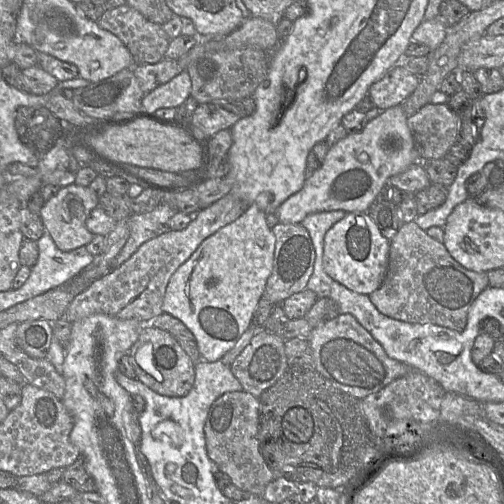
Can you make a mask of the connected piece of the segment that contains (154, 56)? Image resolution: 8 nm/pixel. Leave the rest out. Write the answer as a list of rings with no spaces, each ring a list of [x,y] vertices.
[[[131,6],[107,10],[97,24],[123,42],[135,64],[155,64],[165,58],[170,39],[162,25],[146,19]]]

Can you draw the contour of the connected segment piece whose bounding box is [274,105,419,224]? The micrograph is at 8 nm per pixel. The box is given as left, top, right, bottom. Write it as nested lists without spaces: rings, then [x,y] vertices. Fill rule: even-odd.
[[[401,105],[384,110],[379,116],[369,120],[363,130],[347,136],[329,147],[322,165],[308,178],[301,190],[288,197],[275,211],[280,223],[299,224],[306,216],[316,212],[342,210],[346,213],[365,212],[377,198],[388,180],[404,172],[412,164],[419,162],[419,152],[413,135],[407,125],[408,116]]]

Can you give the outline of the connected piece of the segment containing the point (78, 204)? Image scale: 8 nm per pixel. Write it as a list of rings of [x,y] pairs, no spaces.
[[[76,184],[61,187],[58,192],[46,201],[41,207],[39,217],[47,232],[53,239],[56,247],[68,252],[87,245],[94,234],[89,232],[85,221],[89,213],[98,205],[98,197],[88,188]]]

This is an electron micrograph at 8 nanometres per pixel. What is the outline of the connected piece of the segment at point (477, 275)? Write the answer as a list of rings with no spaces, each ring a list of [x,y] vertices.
[[[412,221],[403,224],[390,240],[388,269],[384,281],[368,296],[378,311],[389,318],[413,324],[434,324],[462,332],[466,327],[471,305],[487,287],[487,272],[475,272],[464,268],[454,260],[443,243],[431,238]]]

